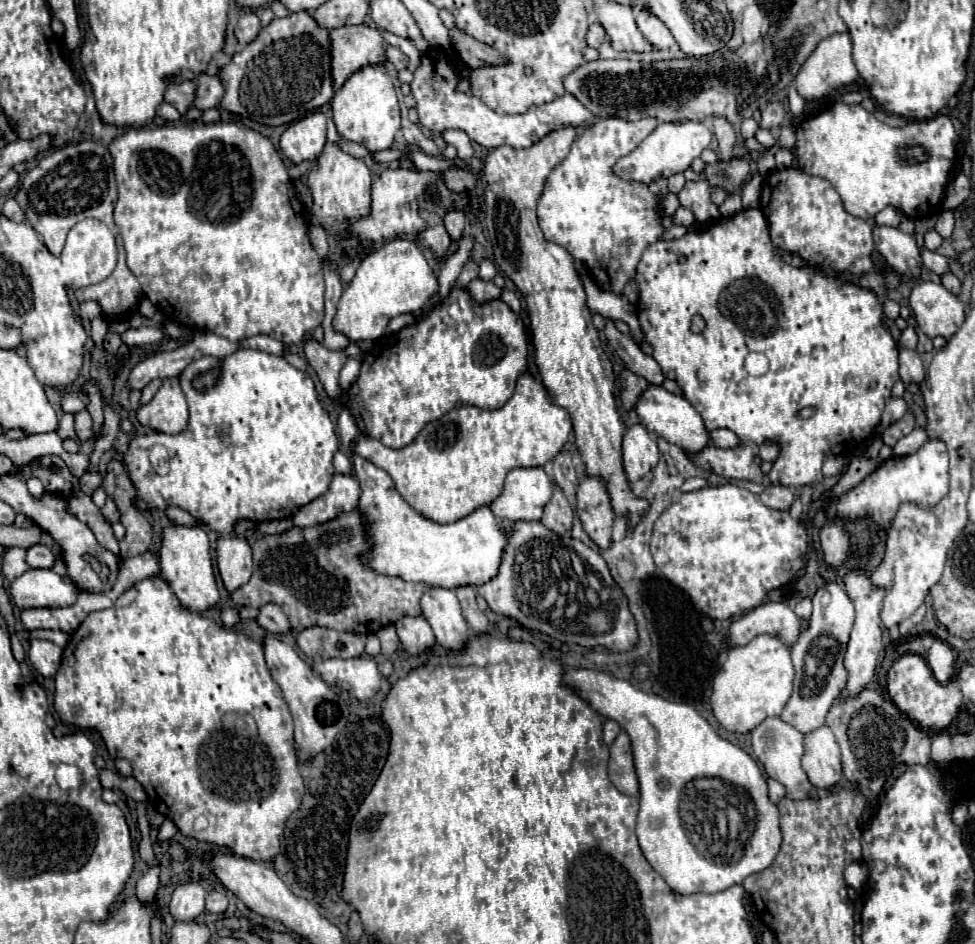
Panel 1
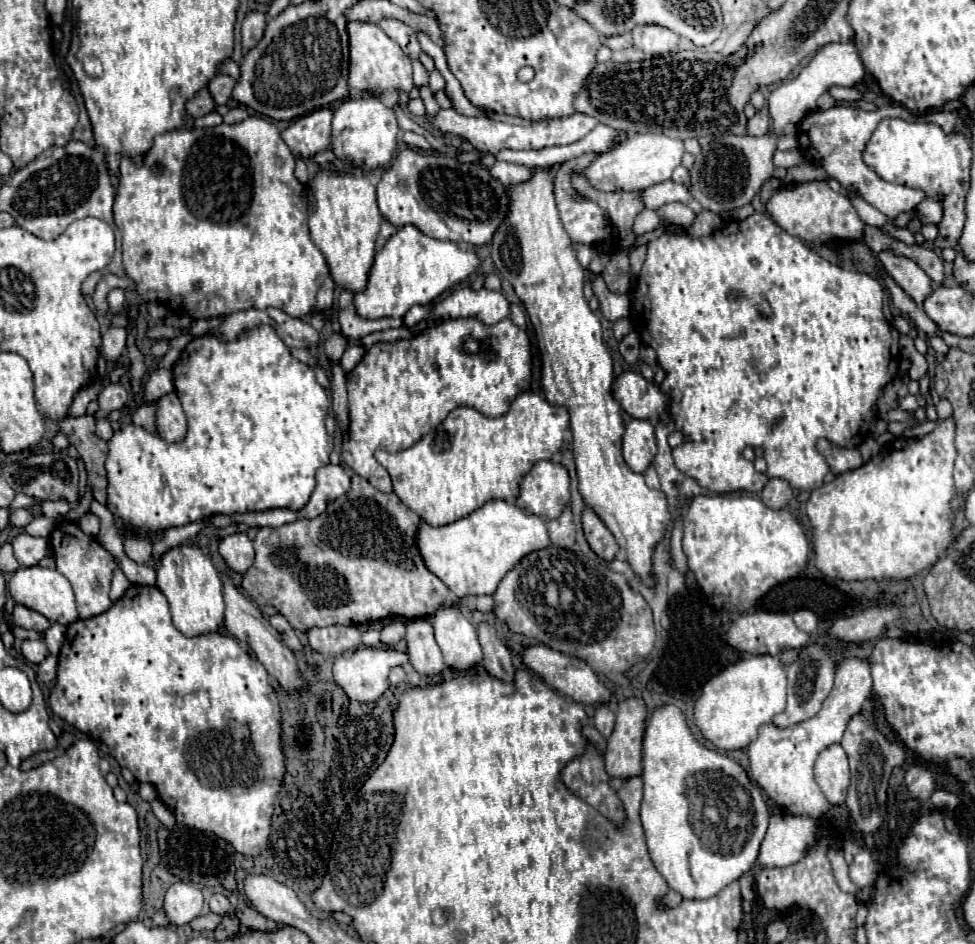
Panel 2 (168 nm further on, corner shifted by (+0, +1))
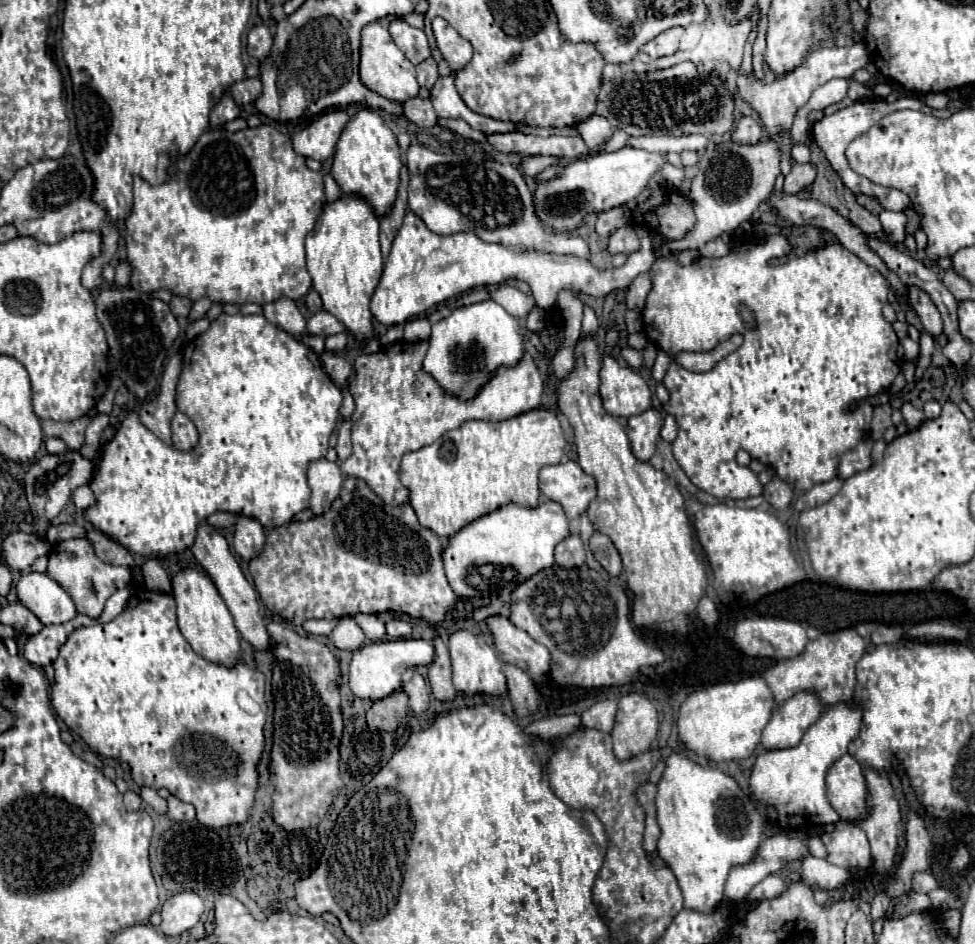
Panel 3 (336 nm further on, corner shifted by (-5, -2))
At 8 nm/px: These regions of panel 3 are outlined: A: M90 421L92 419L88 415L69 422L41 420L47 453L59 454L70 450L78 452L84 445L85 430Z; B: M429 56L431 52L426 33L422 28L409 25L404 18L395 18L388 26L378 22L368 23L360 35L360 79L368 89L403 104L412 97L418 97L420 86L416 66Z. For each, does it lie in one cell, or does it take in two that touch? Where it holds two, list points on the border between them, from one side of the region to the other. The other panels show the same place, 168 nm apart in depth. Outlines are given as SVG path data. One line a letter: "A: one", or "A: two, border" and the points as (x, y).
A: two, border (44, 438), (50, 436), (60, 438), (67, 450)
B: two, border (388, 26), (387, 30), (394, 44), (416, 65)

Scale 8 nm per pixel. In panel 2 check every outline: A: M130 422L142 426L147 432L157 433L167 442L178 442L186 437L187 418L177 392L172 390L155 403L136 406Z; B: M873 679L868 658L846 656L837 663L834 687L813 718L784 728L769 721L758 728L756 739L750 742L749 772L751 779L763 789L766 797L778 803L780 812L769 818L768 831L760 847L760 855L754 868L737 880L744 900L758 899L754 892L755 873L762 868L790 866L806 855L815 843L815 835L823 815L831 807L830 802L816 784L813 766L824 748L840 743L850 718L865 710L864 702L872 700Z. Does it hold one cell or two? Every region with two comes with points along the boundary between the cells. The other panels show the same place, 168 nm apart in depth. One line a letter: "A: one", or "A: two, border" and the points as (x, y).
A: two, border (155, 403), (154, 424), (156, 431)
B: two, border (780, 812), (792, 815), (805, 815), (819, 820)

